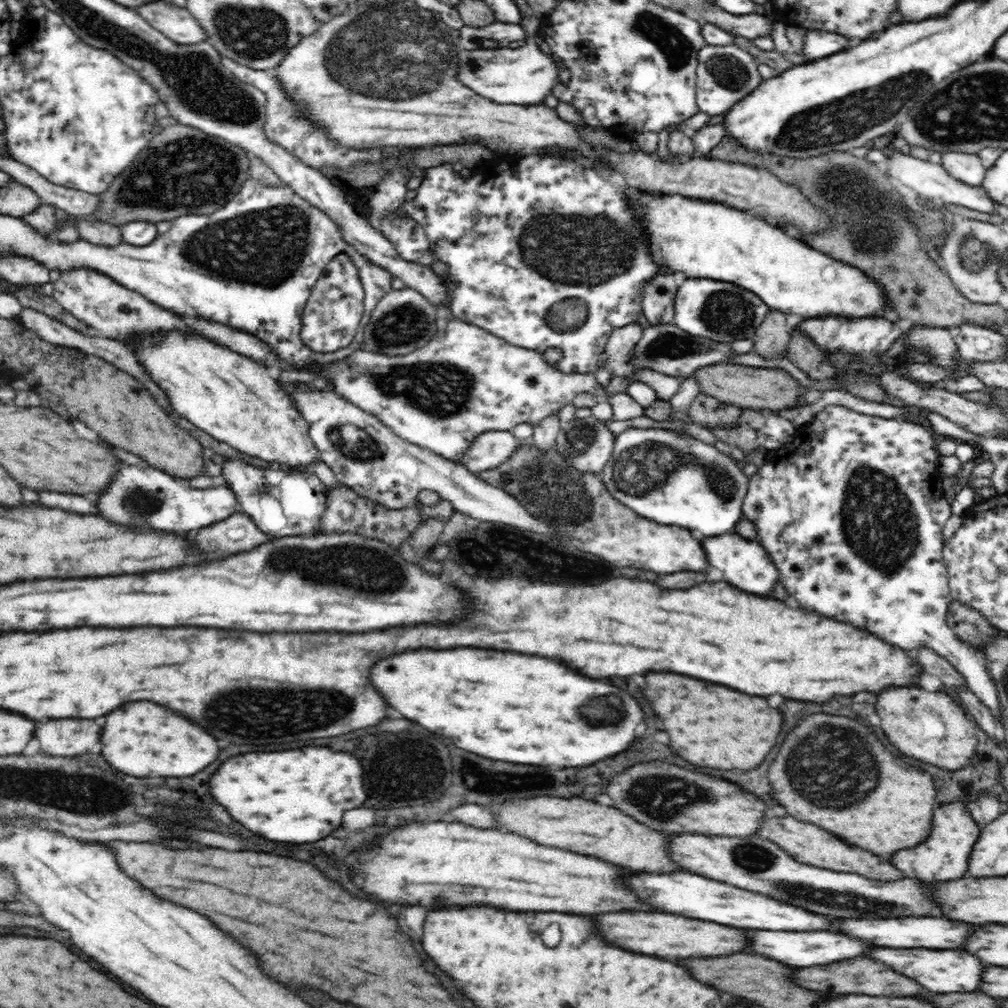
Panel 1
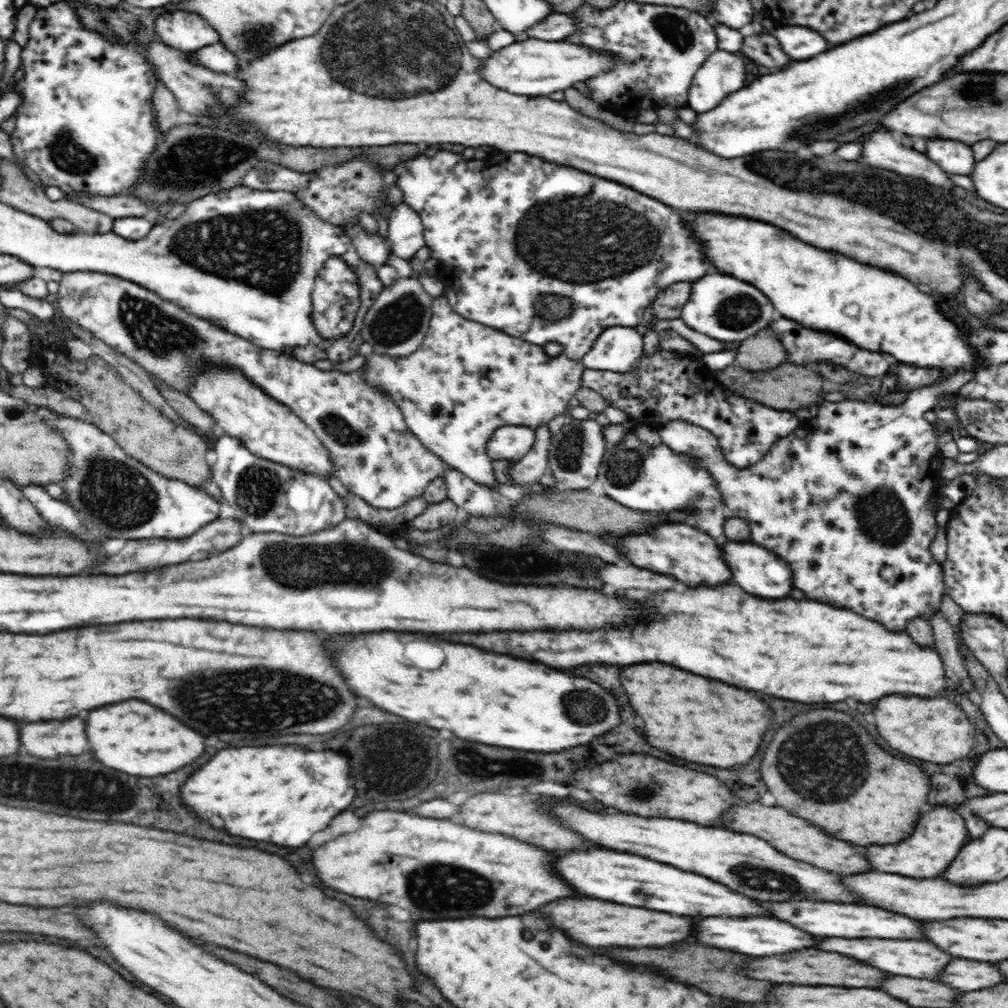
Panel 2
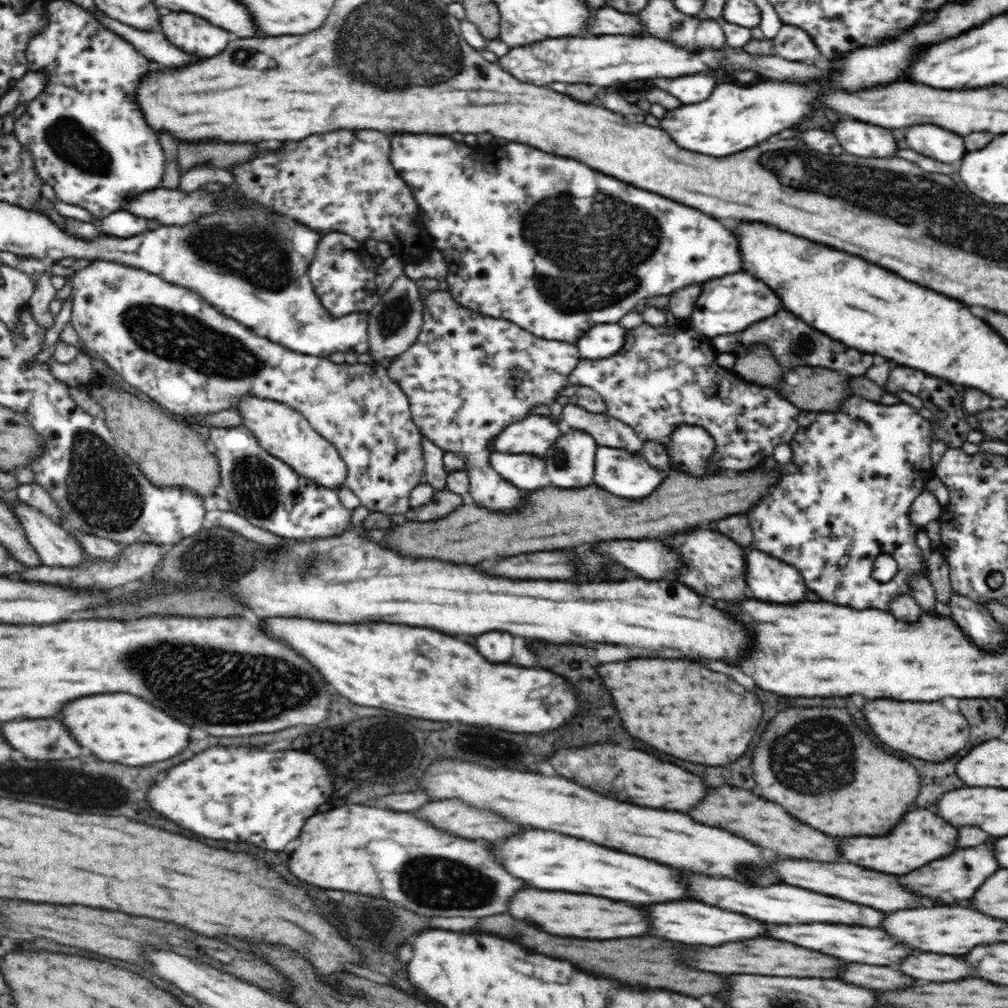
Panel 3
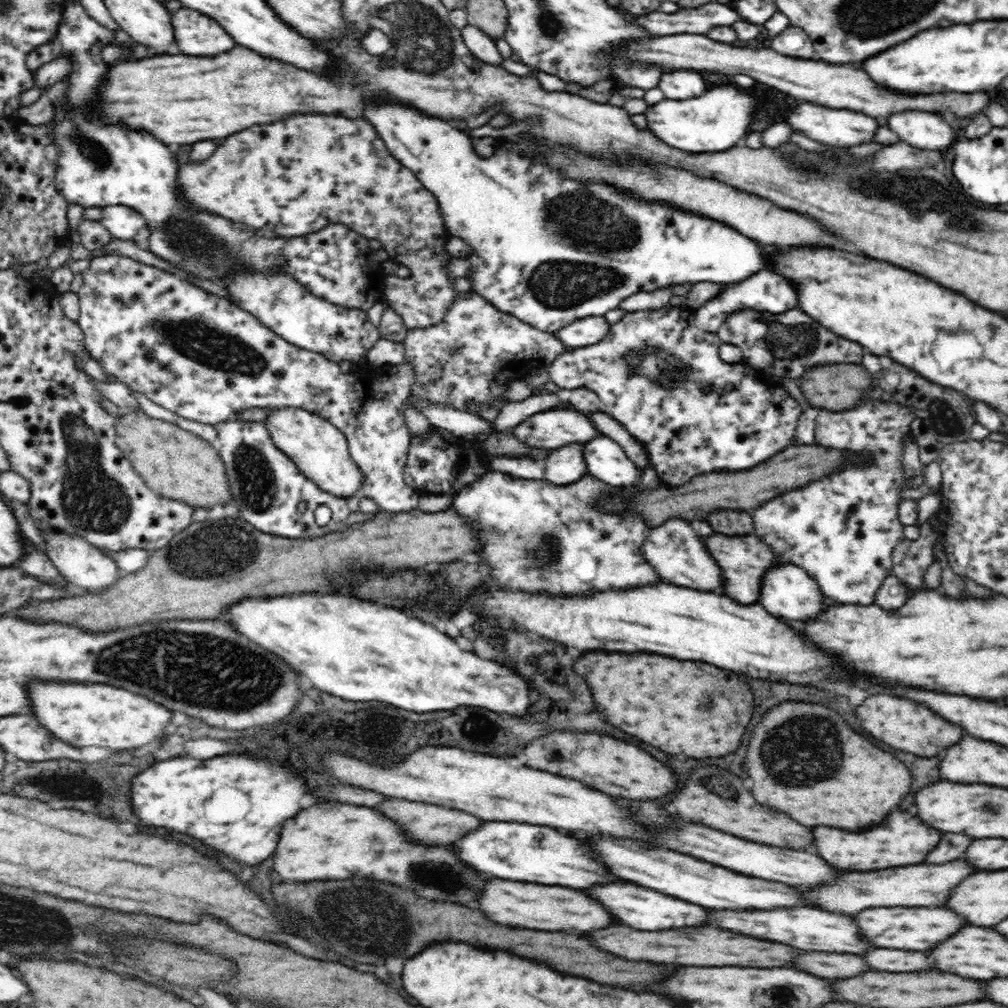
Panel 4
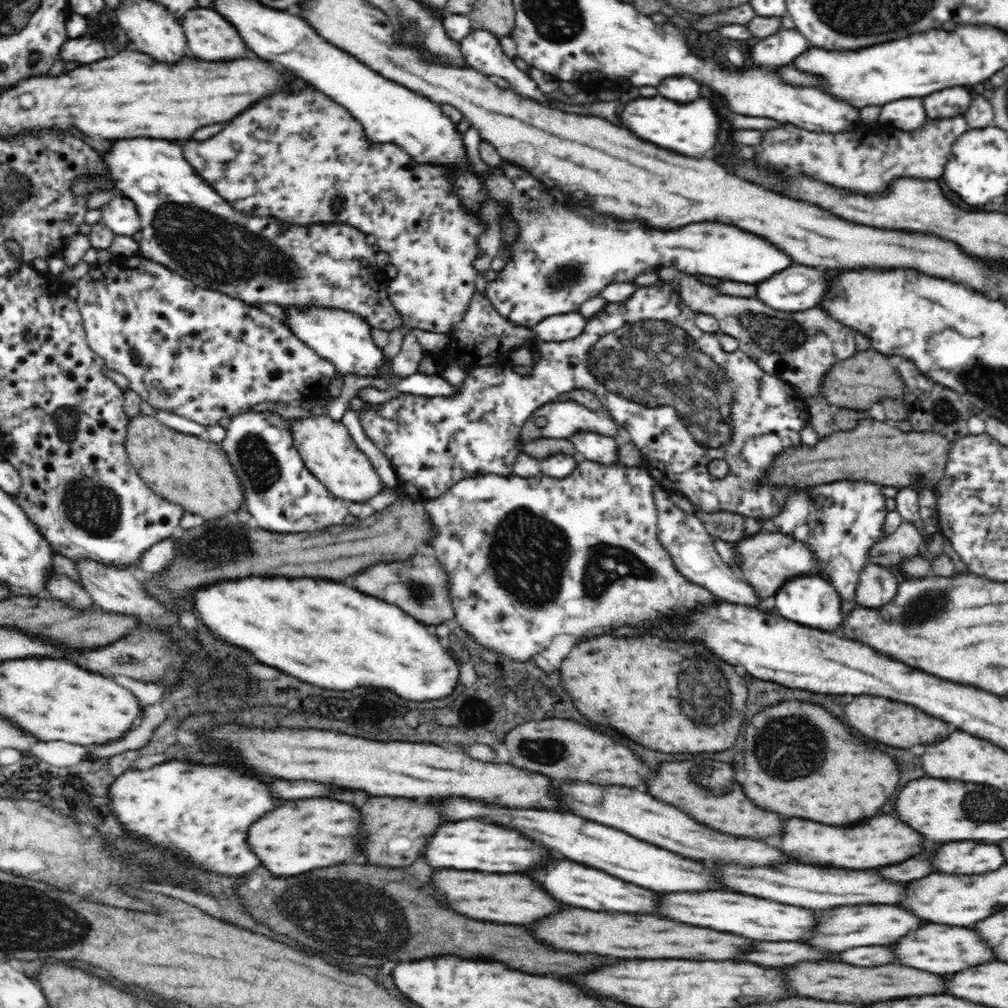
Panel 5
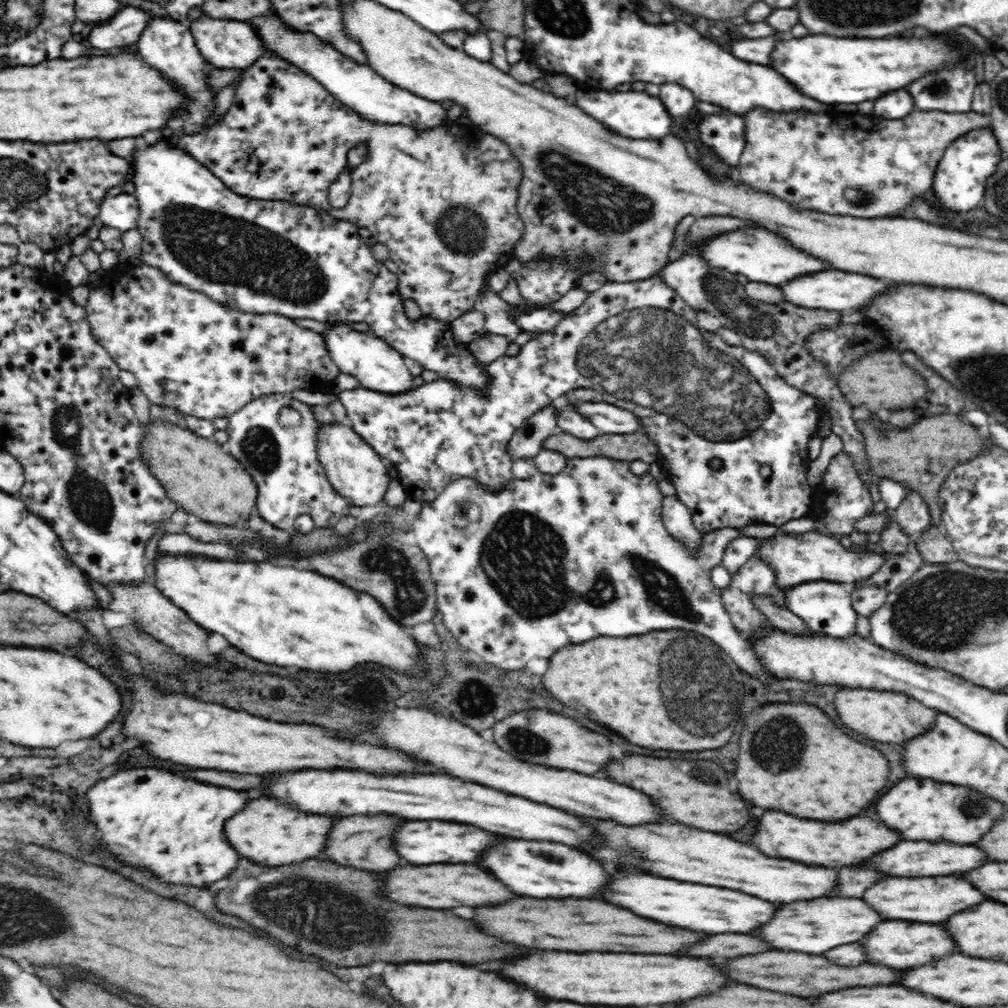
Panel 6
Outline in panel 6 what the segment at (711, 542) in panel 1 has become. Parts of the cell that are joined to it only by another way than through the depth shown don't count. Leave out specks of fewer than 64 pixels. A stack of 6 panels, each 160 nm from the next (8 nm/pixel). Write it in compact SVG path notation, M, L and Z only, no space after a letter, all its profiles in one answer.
M808 581L789 588L786 592L786 608L799 616L814 633L824 633L825 636L846 639L855 636L856 618L849 589L843 583L830 581Z

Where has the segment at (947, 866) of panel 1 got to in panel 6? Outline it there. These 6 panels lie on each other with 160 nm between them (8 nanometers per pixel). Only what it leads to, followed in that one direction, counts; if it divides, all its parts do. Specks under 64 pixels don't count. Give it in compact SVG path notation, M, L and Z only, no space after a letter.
M770 810L758 824L758 832L752 842L772 858L788 858L804 864L834 868L844 866L844 862L856 862L856 858L864 858L864 854L872 854L872 850L888 850L888 846L896 846L900 838L896 838L892 830L884 830L880 822L866 816L854 816L850 820L830 824Z

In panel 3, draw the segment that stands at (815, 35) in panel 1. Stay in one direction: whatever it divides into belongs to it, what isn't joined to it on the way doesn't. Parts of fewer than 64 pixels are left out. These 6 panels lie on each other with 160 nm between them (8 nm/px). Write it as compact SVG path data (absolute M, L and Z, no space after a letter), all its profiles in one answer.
M782 25L773 40L775 52L786 60L814 60L818 47L808 32L792 25Z

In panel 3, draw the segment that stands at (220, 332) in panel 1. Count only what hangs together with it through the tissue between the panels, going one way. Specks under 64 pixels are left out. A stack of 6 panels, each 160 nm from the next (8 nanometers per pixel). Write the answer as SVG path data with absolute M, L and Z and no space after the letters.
M434 291L423 304L422 328L416 342L400 354L387 367L388 376L404 391L410 403L413 421L423 436L434 442L443 452L461 454L465 460L464 470L469 477L469 503L492 509L498 513L513 513L523 507L528 491L510 484L490 465L488 442L509 424L524 420L532 408L554 400L561 400L558 392L573 384L568 376L581 357L576 345L538 338L517 324L503 318L490 318L486 314L460 306L449 291Z

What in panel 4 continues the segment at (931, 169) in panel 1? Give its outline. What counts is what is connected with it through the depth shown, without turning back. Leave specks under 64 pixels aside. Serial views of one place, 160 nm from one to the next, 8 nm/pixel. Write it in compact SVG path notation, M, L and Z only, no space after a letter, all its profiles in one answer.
M802 102L792 111L787 112L788 125L794 130L804 132L808 138L817 140L822 144L834 147L850 147L860 146L860 144L870 144L874 142L874 134L878 130L876 119L866 116L855 110L836 110L834 108L824 108L824 106L816 106L810 102Z

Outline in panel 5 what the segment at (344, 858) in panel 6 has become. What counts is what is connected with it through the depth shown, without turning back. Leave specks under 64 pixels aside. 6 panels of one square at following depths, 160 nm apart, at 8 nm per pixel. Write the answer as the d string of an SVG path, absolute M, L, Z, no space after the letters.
M370 798L364 806L360 806L360 812L366 834L364 854L368 862L394 868L410 866L424 852L428 836L432 836L440 824L446 824L446 820L440 818L440 808L420 804L410 798Z

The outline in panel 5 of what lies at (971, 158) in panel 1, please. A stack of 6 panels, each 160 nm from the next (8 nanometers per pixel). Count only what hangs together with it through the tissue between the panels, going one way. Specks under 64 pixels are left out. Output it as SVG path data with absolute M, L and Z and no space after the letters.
M904 98L881 108L878 123L904 132L914 132L928 120L922 98Z

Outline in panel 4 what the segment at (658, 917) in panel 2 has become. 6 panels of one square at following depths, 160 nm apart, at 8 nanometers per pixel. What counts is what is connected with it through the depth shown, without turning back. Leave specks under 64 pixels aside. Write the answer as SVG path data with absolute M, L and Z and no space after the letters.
M494 878L484 888L484 894L480 898L480 910L484 914L498 922L508 926L522 926L530 930L546 930L546 932L558 932L558 930L576 930L576 932L594 932L602 930L604 926L618 924L608 910L586 896L580 890L562 888L562 886L540 886L528 882L506 882L500 878Z

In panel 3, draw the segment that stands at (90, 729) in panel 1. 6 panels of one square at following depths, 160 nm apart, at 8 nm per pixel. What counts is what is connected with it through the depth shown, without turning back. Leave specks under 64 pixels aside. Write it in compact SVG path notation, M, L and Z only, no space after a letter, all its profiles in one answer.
M14 720L2 724L2 734L12 748L24 752L30 760L62 760L82 754L82 746L60 720Z

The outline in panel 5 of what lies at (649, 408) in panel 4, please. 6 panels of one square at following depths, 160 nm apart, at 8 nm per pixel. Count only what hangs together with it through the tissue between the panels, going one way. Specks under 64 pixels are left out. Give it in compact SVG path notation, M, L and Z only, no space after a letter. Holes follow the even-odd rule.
M658 280L652 287L641 287L623 303L610 303L604 309L598 311L595 315L588 318L588 324L584 326L584 332L576 338L564 340L564 342L543 342L541 341L536 350L533 350L533 367L528 377L522 377L512 370L512 366L499 366L498 364L488 364L470 369L463 385L459 388L457 397L426 397L413 395L410 393L401 393L397 399L385 402L369 411L357 412L363 430L370 440L380 449L390 460L397 476L398 487L405 496L414 500L432 500L446 494L456 482L464 478L476 478L487 474L497 474L508 476L513 472L513 464L516 457L521 453L519 451L520 435L524 423L531 418L532 413L542 405L552 403L557 400L560 394L570 392L574 389L586 389L593 392L601 401L603 406L609 410L613 418L620 427L626 428L633 442L643 454L645 469L652 475L652 478L658 482L665 490L676 492L685 497L700 511L700 513L713 513L716 511L728 511L758 520L775 517L784 508L788 502L788 496L796 491L803 490L799 486L771 486L765 484L763 478L771 469L773 460L779 457L779 454L790 447L802 445L800 440L800 431L809 424L809 411L804 403L800 393L793 385L787 383L777 376L768 374L762 370L758 364L754 363L748 354L740 350L728 353L721 347L718 335L715 333L708 334L697 327L695 322L695 313L690 307L685 305L681 296L674 291L670 283ZM712 460L723 460L729 466L729 471L724 478L710 478L708 464Z

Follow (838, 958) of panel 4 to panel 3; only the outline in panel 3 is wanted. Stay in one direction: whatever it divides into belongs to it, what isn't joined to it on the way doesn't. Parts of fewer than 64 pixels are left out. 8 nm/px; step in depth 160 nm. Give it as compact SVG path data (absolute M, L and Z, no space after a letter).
M848 964L842 974L844 982L852 982L856 986L866 986L872 990L900 990L912 986L916 980L902 974L900 970L892 970L886 966L868 966L868 964Z

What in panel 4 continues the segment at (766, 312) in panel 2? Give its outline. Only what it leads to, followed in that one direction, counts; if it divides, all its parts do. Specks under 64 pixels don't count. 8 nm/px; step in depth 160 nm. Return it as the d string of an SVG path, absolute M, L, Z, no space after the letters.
M762 270L762 272L754 274L752 278L742 281L740 284L726 285L726 290L722 294L712 298L712 302L705 302L693 311L692 314L696 314L696 324L698 324L698 327L710 333L716 333L732 312L738 312L738 310L744 310L744 308L764 310L764 312L772 314L780 314L780 312L786 312L787 310L798 309L796 290L780 274Z

